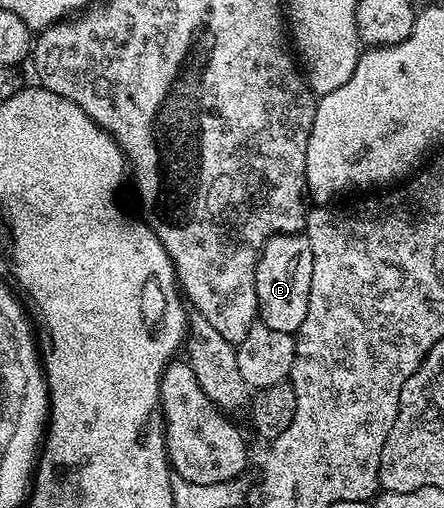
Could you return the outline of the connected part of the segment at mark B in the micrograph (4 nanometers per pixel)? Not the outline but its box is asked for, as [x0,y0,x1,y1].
[256,231,314,335]

